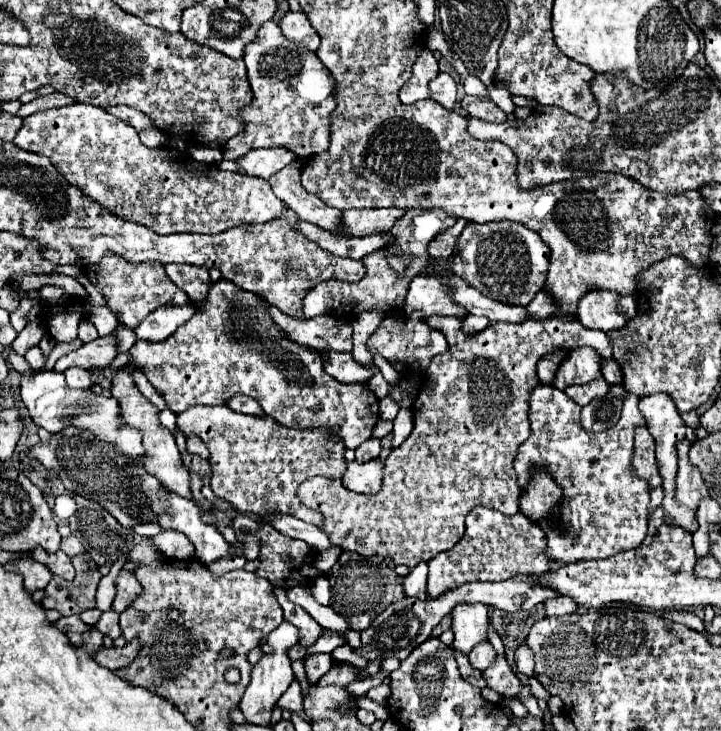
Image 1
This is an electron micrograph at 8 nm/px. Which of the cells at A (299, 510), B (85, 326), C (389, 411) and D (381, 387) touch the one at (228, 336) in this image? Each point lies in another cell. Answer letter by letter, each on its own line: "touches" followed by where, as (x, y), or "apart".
A: touches (307, 428)
B: apart
C: touches (378, 409)
D: touches (371, 391)

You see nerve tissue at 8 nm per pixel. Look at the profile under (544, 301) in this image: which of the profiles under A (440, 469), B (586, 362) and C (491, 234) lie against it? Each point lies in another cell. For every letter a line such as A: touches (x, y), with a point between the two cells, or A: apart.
A: touches (541, 318)
B: apart
C: touches (534, 296)

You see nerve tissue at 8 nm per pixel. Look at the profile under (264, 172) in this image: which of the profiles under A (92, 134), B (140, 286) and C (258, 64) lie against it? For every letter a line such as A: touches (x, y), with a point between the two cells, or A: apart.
A: touches (253, 176)
B: apart
C: touches (270, 147)

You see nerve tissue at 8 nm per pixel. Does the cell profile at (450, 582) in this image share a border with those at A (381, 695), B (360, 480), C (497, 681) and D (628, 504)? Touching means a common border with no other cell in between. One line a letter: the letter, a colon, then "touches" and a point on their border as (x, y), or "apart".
A: apart
B: apart
C: apart
D: touches (545, 541)

